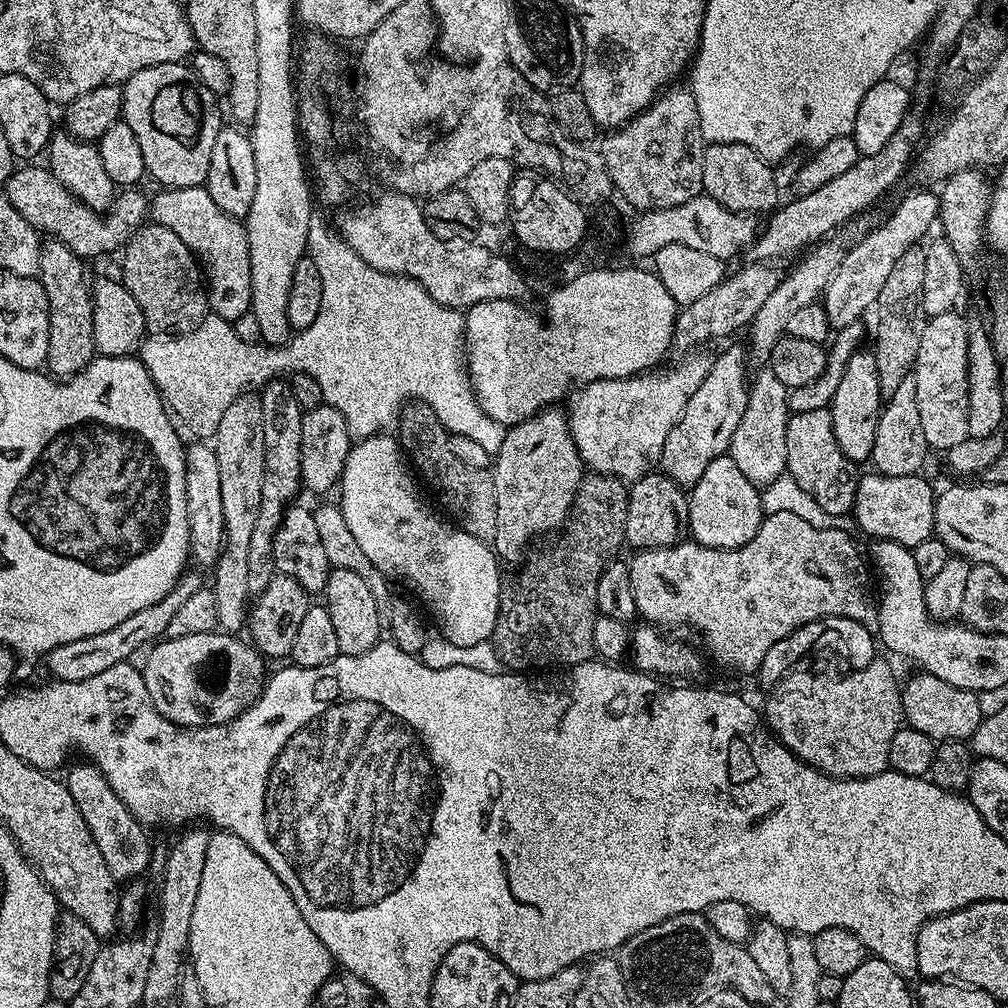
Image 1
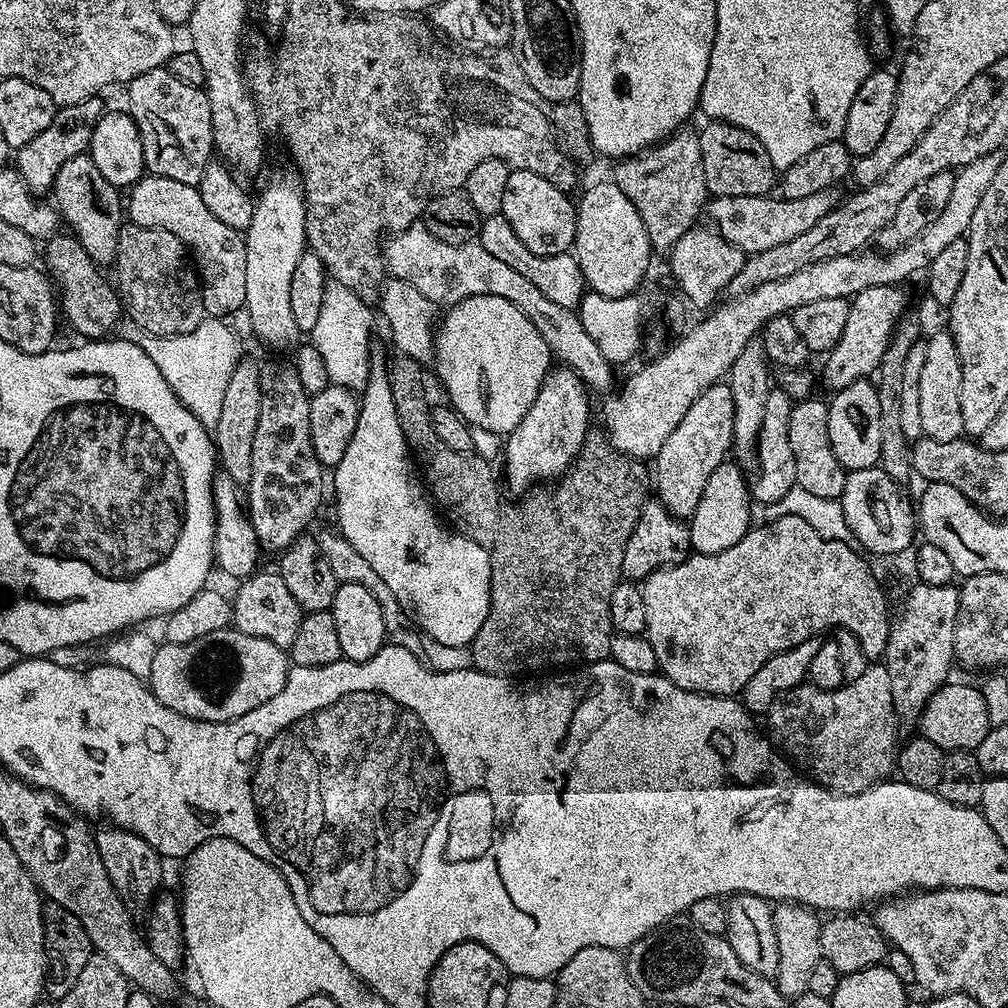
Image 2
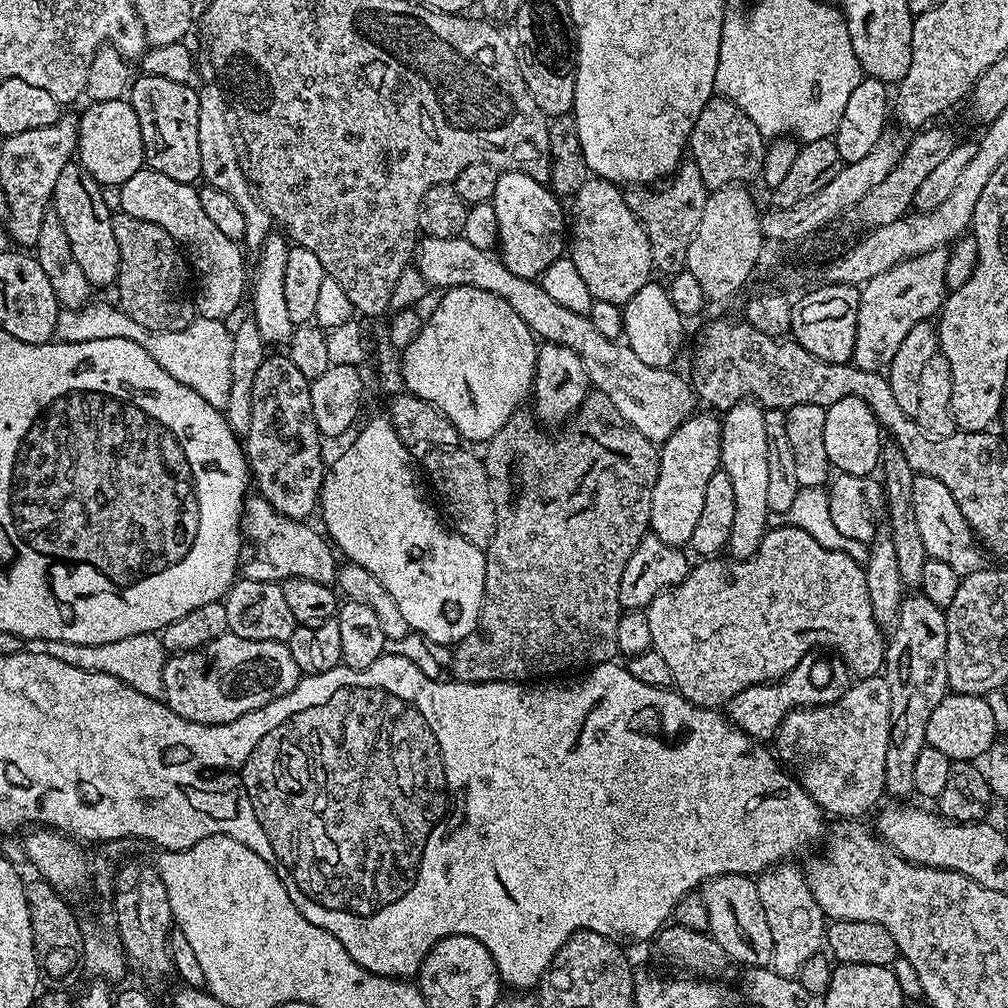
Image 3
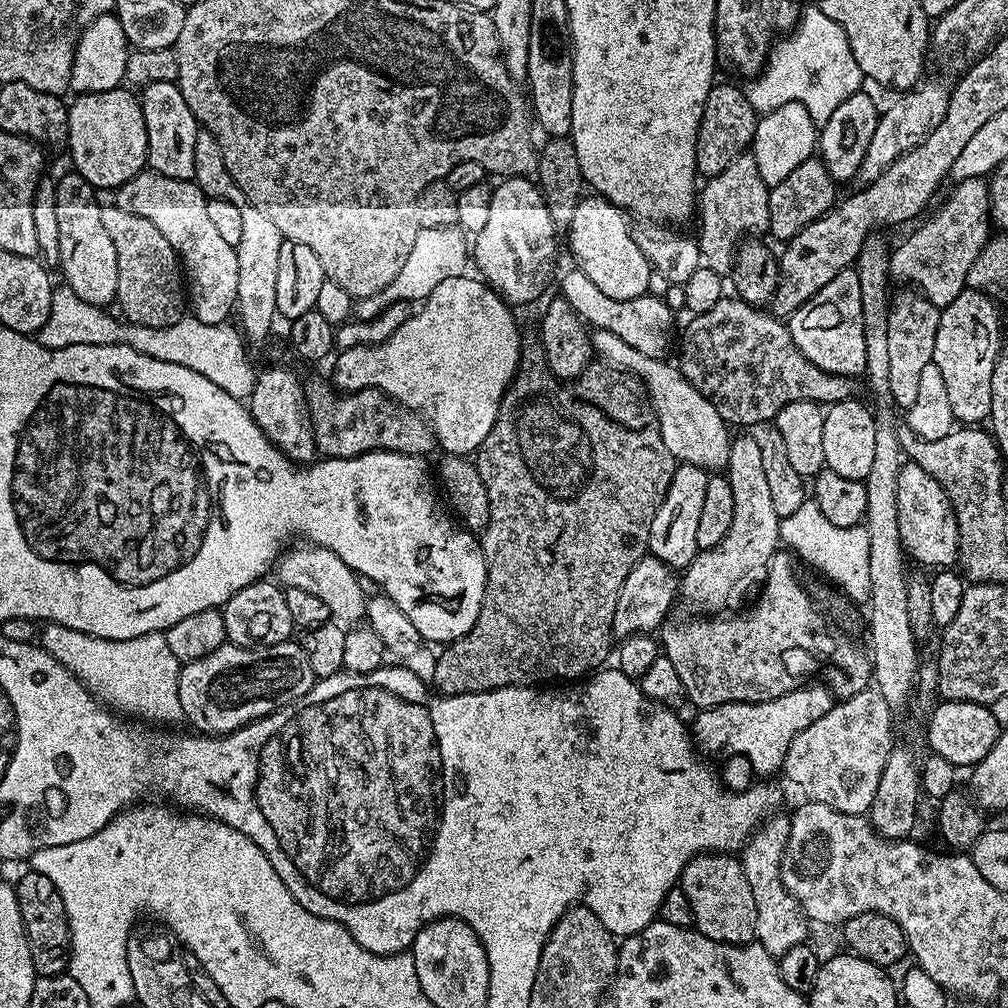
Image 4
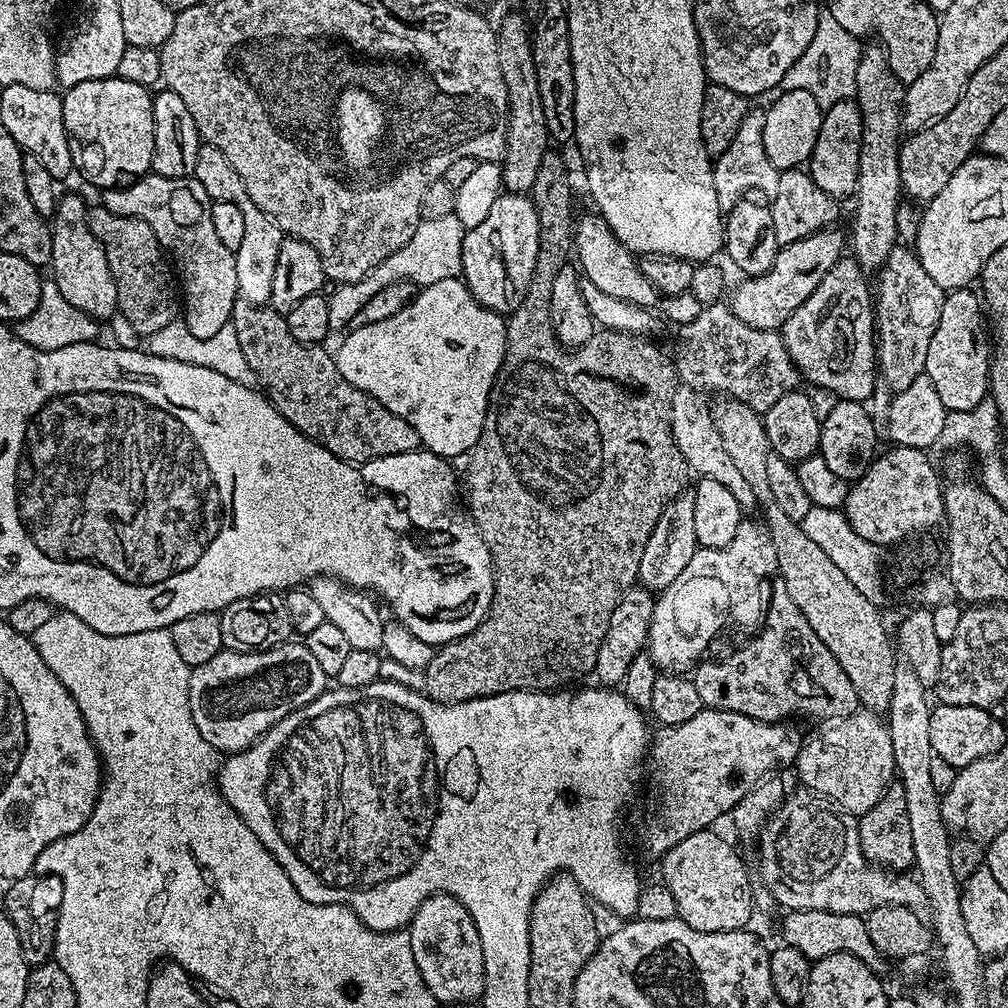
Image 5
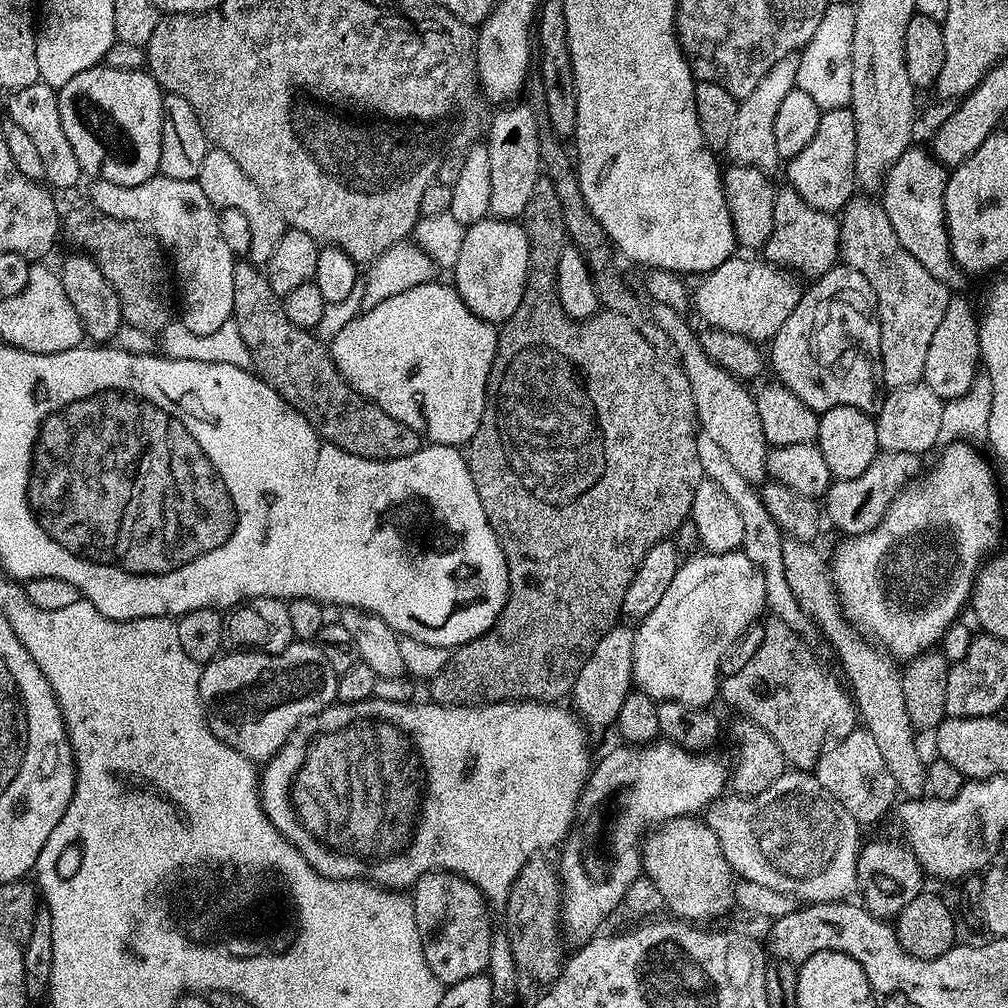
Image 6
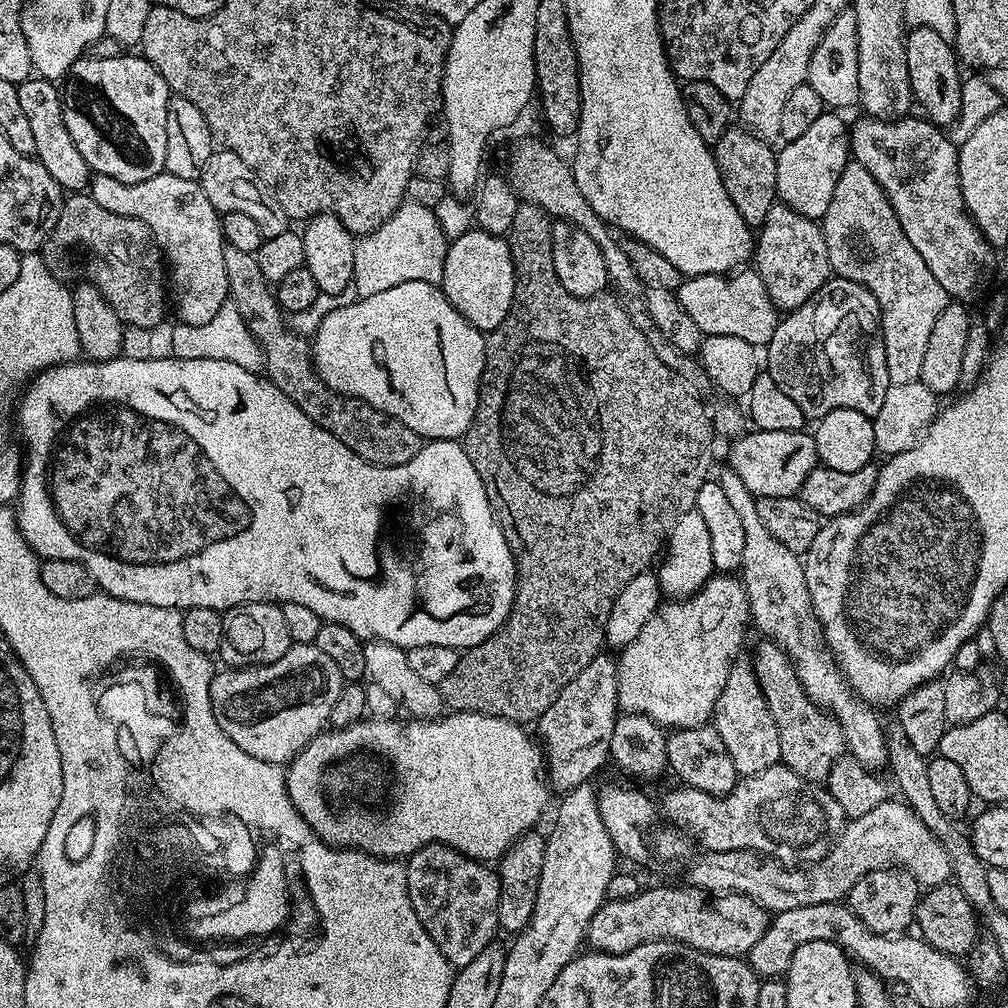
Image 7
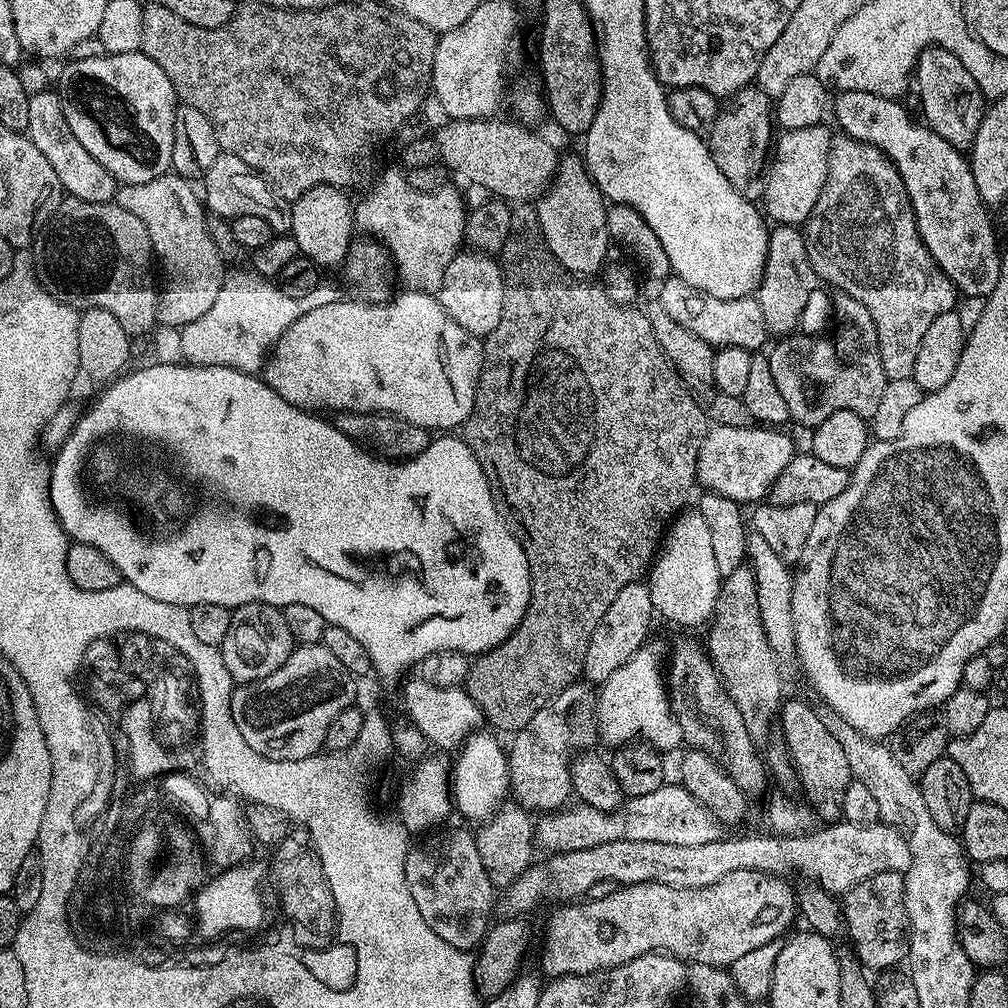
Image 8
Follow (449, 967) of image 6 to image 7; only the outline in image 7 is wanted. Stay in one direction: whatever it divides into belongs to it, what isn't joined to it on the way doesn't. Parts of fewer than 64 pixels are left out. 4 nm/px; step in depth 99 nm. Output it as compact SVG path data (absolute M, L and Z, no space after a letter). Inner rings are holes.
M427 844L419 848L414 855L407 857L408 869L408 897L414 906L414 914L418 914L418 922L434 938L434 946L442 950L442 954L452 965L459 970L471 962L477 954L482 954L488 944L497 939L496 932L501 931L498 922L498 898L500 897L500 878L492 872L487 863L471 860L466 854L454 850L445 844Z

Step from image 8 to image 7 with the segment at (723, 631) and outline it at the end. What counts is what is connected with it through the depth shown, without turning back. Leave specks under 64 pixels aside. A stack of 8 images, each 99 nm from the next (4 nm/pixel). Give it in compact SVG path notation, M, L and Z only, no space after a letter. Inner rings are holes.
M737 658L732 661L732 668L728 671L726 684L722 686L722 694L710 723L718 730L718 738L726 742L726 750L730 750L730 758L740 776L753 776L780 763L778 726L774 722L774 714L770 714L766 706L766 698L752 671L751 659Z

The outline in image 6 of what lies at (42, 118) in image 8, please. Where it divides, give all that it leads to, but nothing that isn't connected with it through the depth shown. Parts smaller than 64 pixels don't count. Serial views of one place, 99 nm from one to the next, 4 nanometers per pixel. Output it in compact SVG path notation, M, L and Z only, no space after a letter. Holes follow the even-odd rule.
M39 83L34 86L22 86L22 90L11 93L7 97L9 100L6 116L7 119L13 120L35 143L46 169L44 180L53 189L72 188L82 179L82 173L78 158L74 155L70 141L66 138L66 130L62 130L62 117L58 114L56 94L57 89L51 88L48 84Z

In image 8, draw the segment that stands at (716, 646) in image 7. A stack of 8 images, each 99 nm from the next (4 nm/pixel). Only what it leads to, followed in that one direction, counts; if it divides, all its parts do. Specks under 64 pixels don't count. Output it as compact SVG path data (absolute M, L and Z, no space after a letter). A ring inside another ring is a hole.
M645 643L630 659L618 665L609 676L603 677L604 685L598 688L596 698L596 726L599 739L611 746L627 744L639 738L661 753L669 754L682 744L684 735L672 710L660 648L652 643Z

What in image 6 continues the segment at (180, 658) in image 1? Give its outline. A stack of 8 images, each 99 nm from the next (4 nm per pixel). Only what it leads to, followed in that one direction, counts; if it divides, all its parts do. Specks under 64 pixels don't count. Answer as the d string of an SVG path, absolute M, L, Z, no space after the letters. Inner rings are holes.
M293 642L286 650L282 650L273 656L263 656L261 652L245 652L243 650L232 650L227 654L221 654L216 659L211 660L209 664L203 665L200 669L200 681L198 682L198 694L200 695L200 705L204 711L204 718L210 730L226 746L238 750L238 754L245 756L247 760L253 762L267 762L272 759L273 754L282 747L290 738L290 734L306 718L318 714L322 709L336 700L336 672L330 670L330 662L322 658L319 648L312 642Z

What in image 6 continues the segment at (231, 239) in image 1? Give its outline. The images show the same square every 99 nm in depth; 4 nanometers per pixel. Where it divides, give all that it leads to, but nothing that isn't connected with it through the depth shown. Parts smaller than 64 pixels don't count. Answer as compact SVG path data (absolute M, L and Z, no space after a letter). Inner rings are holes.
M162 175L151 176L138 186L118 186L96 178L91 181L88 196L91 207L110 214L110 218L134 220L160 241L170 257L174 280L178 285L178 320L194 334L214 334L218 326L232 319L234 310L234 270L238 263L230 246L218 230L217 209L202 194L195 180L179 180Z

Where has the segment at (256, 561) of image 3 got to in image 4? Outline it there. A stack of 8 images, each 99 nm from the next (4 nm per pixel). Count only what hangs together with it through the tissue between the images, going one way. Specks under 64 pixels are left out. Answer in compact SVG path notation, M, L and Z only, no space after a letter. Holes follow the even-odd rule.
M304 542L301 545L301 548L289 547L275 561L275 579L284 588L306 590L309 594L316 595L322 602L326 602L333 621L344 626L355 626L361 623L365 619L364 611L368 605L368 599L363 588L365 585L352 565L342 562L342 558L334 554L334 550L326 550L311 542Z

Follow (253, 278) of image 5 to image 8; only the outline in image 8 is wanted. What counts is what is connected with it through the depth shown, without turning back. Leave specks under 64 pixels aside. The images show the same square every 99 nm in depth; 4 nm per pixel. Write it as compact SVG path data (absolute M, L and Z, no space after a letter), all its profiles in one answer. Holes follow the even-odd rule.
M227 154L220 155L214 166L210 166L210 170L202 177L203 184L202 200L211 215L231 218L242 214L254 214L257 218L270 222L273 233L284 234L289 231L291 226L289 205L277 195L272 185L260 173L246 166L242 158Z

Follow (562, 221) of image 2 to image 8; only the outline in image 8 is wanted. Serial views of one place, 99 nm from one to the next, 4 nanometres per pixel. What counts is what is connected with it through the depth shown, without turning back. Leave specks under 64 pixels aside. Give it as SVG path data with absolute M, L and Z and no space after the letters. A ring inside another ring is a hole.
M460 250L446 268L438 293L442 310L472 336L489 336L502 318L504 272L499 259L475 250Z

